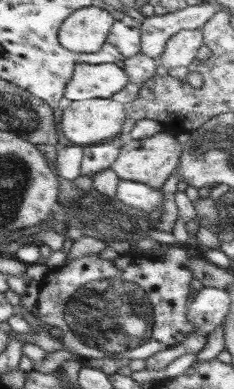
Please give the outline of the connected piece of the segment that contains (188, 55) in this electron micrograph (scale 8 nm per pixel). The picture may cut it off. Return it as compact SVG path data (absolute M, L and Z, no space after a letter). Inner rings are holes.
M200 27L193 30L180 30L167 39L163 50L161 50L161 56L157 58L157 64L162 64L166 69L189 66L196 62L195 54L202 42Z

